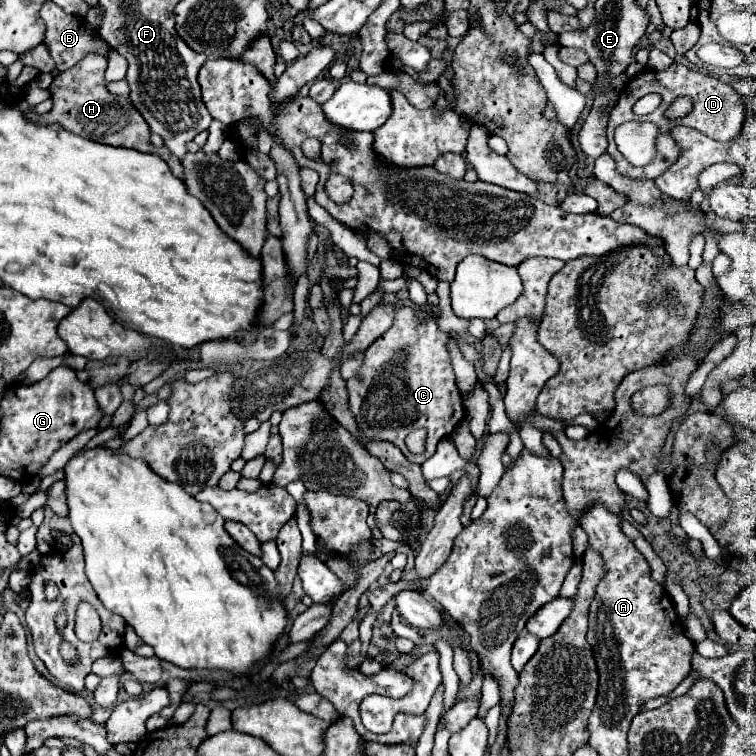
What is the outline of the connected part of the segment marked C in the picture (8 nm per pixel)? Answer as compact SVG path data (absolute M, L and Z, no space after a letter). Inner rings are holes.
M402 306L392 328L364 352L364 364L358 378L348 380L350 410L364 436L396 444L406 460L414 464L428 460L434 454L436 444L452 434L456 424L464 418L462 396L456 388L452 358L446 348L450 336L438 328L428 312L422 314L426 314L424 322L418 320L418 306ZM412 428L428 430L428 442L422 454L408 452L404 444L406 434Z

